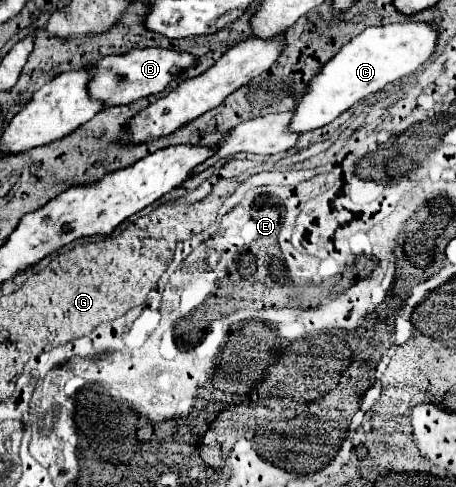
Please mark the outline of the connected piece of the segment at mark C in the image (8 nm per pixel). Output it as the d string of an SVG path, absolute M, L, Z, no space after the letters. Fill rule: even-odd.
M425 21L367 27L361 35L343 45L341 51L323 65L321 73L309 81L307 93L295 105L291 129L297 133L305 133L323 127L367 95L373 95L385 85L415 73L435 53L437 39L439 27Z

